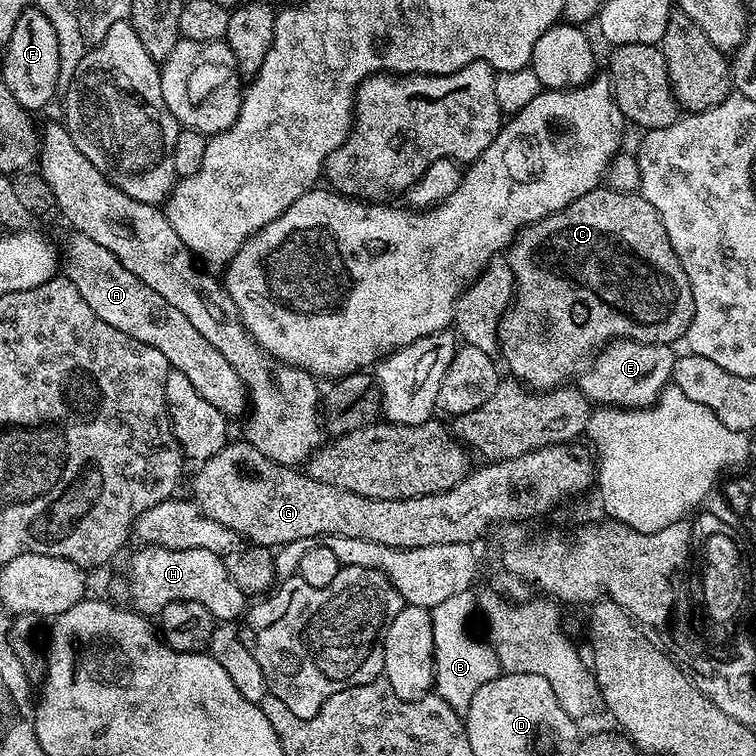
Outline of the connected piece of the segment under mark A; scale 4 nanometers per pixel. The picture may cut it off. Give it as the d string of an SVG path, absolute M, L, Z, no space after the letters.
M75 230L69 231L69 236L62 244L62 272L66 279L73 284L86 298L86 306L106 322L106 326L114 326L114 330L122 330L122 334L130 334L138 342L146 342L146 346L154 346L168 363L173 372L186 374L188 381L194 385L194 390L214 406L227 418L243 417L248 403L248 392L238 378L238 374L198 330L186 319L186 314L178 310L178 306L170 306L162 294L150 290L138 274L130 274L106 246L98 246L98 242L86 238L86 234Z

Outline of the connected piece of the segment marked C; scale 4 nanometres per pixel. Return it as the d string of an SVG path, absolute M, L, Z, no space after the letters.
M607 186L595 188L590 194L582 194L582 198L570 202L570 206L529 224L527 228L520 229L516 239L507 249L506 262L514 276L516 290L512 305L500 320L498 352L499 355L504 355L504 360L512 371L509 372L511 379L520 381L525 388L549 392L551 388L567 385L571 381L568 379L572 375L575 377L581 371L582 365L589 357L601 351L605 344L610 344L613 340L637 340L640 344L675 345L676 339L679 336L681 339L687 333L694 314L694 294L690 290L690 278L686 278L686 270L682 270L682 262L678 262L678 254L674 254L674 246L670 246L670 238L666 238L666 226L662 226L662 218L658 218L658 210L654 210L654 206L650 206L650 202L646 202L644 196L635 191L632 192L619 192L618 189L607 188Z

